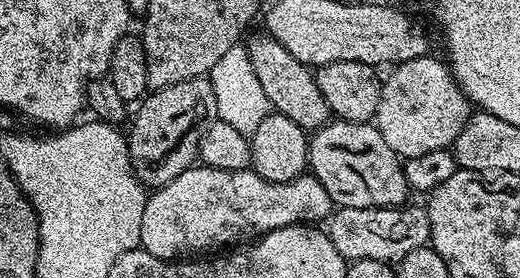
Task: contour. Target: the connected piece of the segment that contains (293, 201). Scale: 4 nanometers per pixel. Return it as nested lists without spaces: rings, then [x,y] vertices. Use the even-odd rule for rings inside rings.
[[[194,164],[186,172],[182,172],[182,176],[174,176],[174,180],[170,180],[165,186],[153,189],[149,193],[146,212],[143,213],[142,218],[140,246],[146,252],[150,252],[150,256],[169,260],[180,260],[185,256],[204,256],[207,255],[204,254],[207,250],[220,252],[228,248],[223,248],[223,246],[228,246],[231,242],[244,244],[278,228],[320,224],[320,221],[323,223],[333,213],[333,210],[332,197],[328,195],[326,188],[322,188],[320,181],[308,172],[289,182],[271,182],[258,176],[251,168],[219,170],[203,164]]]

